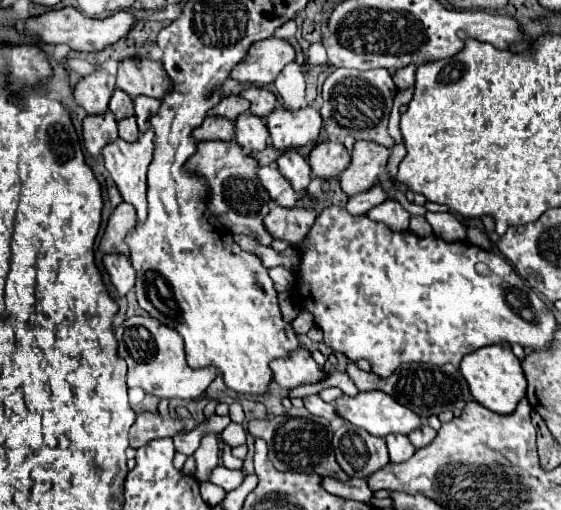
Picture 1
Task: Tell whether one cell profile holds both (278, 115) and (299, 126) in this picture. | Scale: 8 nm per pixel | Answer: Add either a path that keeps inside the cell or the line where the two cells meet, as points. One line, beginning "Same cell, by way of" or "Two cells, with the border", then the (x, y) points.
Same cell, by way of (290, 123)

